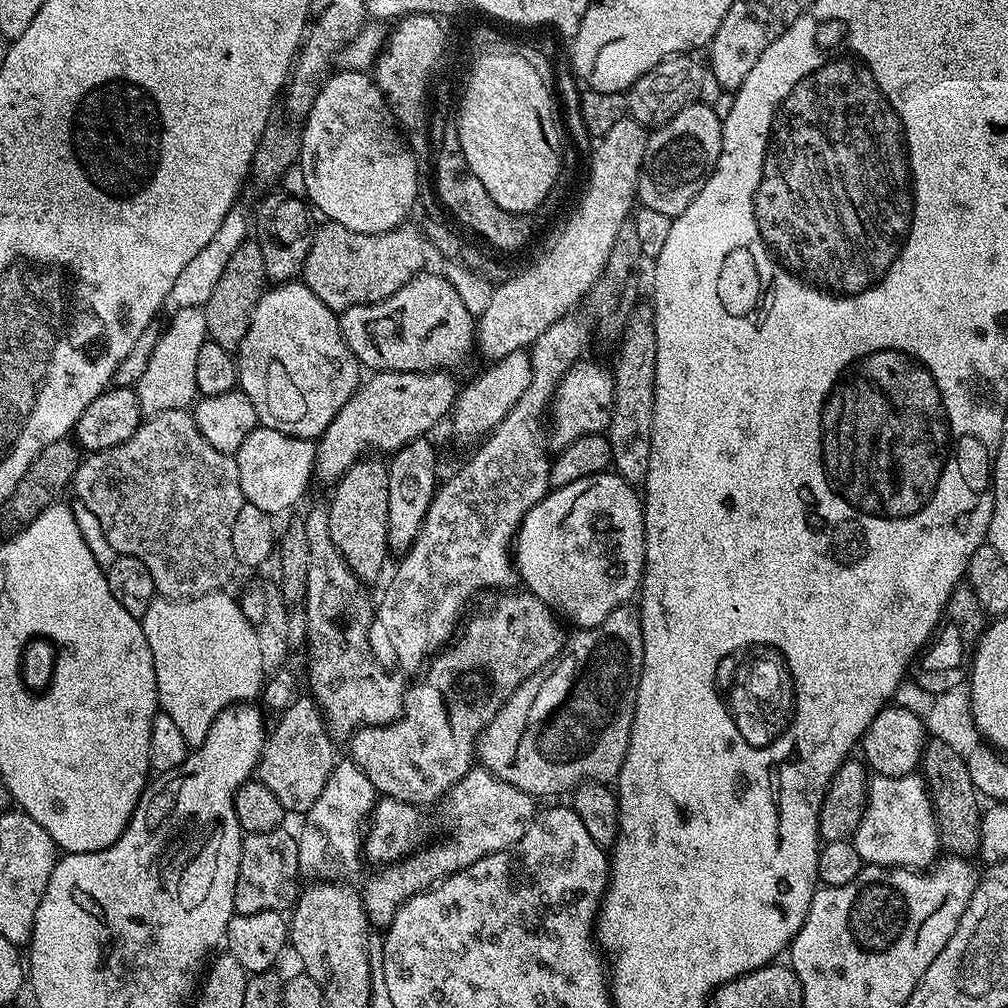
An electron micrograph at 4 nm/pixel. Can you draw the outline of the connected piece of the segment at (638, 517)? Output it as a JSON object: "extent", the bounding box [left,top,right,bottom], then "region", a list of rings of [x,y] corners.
{"extent":[514,470,644,629],"region":[[[615,470],[607,472],[596,472],[586,478],[578,478],[578,482],[570,482],[570,486],[553,488],[547,496],[543,496],[531,510],[526,514],[522,526],[516,532],[514,541],[514,563],[518,573],[518,580],[527,591],[533,596],[537,596],[549,608],[555,610],[565,621],[576,624],[577,629],[593,628],[598,626],[598,622],[603,620],[614,611],[615,608],[623,608],[629,603],[628,600],[637,595],[640,578],[644,575],[644,506],[642,496],[633,485],[628,484],[619,476]]]}

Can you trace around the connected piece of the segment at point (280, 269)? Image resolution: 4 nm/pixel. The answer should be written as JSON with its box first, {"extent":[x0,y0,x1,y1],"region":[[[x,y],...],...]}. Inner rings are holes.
{"extent":[254,190,314,282],"region":[[[277,190],[273,196],[268,196],[260,204],[260,209],[254,212],[254,239],[262,246],[262,263],[266,265],[268,280],[272,282],[292,282],[303,273],[306,254],[312,245],[314,223],[308,217],[310,208],[301,197],[291,196],[286,191]]]}

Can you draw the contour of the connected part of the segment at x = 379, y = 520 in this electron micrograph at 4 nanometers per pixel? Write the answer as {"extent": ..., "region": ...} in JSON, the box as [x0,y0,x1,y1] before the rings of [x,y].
{"extent":[326,458,390,586],"region":[[[361,458],[356,461],[350,470],[346,470],[336,481],[331,489],[332,501],[326,504],[328,509],[328,521],[330,522],[330,538],[334,538],[334,546],[346,558],[350,570],[363,580],[365,585],[372,586],[372,583],[380,576],[384,563],[390,559],[388,550],[388,515],[390,514],[390,478],[388,477],[388,466],[380,458]]]}

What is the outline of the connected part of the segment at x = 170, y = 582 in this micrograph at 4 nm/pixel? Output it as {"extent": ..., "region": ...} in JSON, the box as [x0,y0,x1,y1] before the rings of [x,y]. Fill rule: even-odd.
{"extent":[74,408,246,600],"region":[[[175,408],[174,410],[166,410],[165,412],[149,415],[138,426],[136,433],[130,438],[126,438],[126,442],[122,442],[110,450],[102,450],[101,452],[85,455],[81,459],[74,477],[75,488],[78,498],[76,500],[98,518],[98,523],[102,526],[102,534],[113,546],[116,553],[122,556],[138,558],[138,562],[143,562],[146,570],[150,570],[150,578],[154,578],[157,597],[165,600],[193,600],[211,592],[221,591],[225,587],[224,583],[232,576],[232,568],[235,569],[237,567],[237,562],[234,558],[232,531],[234,530],[234,518],[238,518],[238,510],[242,510],[242,506],[246,503],[242,487],[239,485],[238,466],[229,453],[214,450],[214,446],[210,446],[210,442],[206,442],[206,438],[202,438],[191,411]]]}

